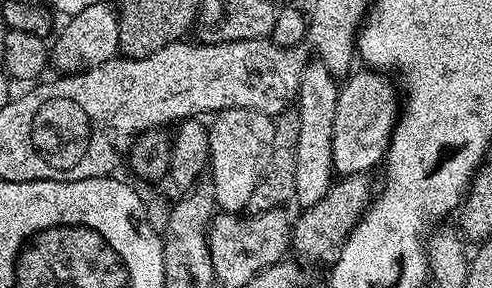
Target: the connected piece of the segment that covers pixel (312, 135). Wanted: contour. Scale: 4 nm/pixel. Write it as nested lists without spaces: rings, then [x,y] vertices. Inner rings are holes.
[[[320,61],[306,62],[305,70],[301,72],[301,84],[297,90],[297,97],[295,100],[295,110],[299,113],[299,145],[295,149],[295,199],[302,208],[307,208],[315,205],[317,201],[322,200],[323,195],[327,193],[330,186],[335,180],[335,172],[333,170],[333,158],[331,157],[331,133],[335,133],[335,105],[337,104],[337,92],[339,90],[338,80],[335,78],[333,72],[327,69],[327,65]]]

